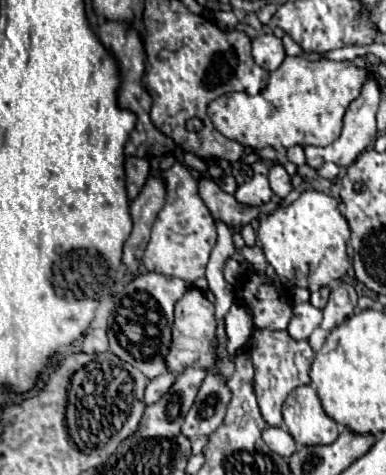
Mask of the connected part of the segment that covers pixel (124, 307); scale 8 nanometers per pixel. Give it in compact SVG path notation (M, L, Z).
M141 274L135 276L117 298L117 306L109 316L109 346L111 352L121 360L141 370L147 378L157 378L167 372L165 358L171 348L171 328L173 328L173 306L187 292L189 284L179 278L169 278L163 274Z

